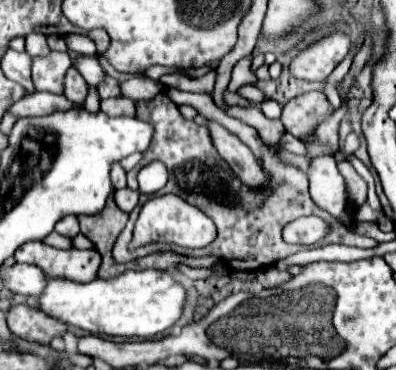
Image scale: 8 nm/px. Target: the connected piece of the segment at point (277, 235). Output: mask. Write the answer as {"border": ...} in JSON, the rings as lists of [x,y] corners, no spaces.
{"border":[[[164,92],[156,94],[152,100],[138,100],[136,116],[154,128],[154,136],[152,136],[148,150],[142,154],[142,162],[128,172],[128,188],[138,190],[136,174],[144,164],[148,164],[152,160],[164,162],[170,172],[170,180],[164,186],[164,194],[172,192],[172,194],[182,196],[190,204],[198,204],[198,208],[214,220],[214,224],[218,228],[218,236],[212,244],[208,244],[200,250],[176,248],[172,244],[148,244],[148,246],[136,248],[136,250],[128,250],[128,244],[132,240],[132,228],[138,218],[138,210],[144,204],[144,194],[140,194],[138,206],[130,212],[130,220],[114,244],[112,254],[114,254],[116,262],[130,262],[130,260],[138,260],[138,258],[158,252],[158,250],[172,250],[172,252],[178,252],[184,256],[216,254],[218,258],[222,258],[226,262],[226,266],[230,266],[234,270],[258,270],[258,268],[276,264],[278,260],[292,256],[294,252],[304,248],[298,244],[286,244],[282,240],[282,228],[300,216],[318,216],[330,224],[330,234],[322,240],[324,244],[340,242],[340,244],[348,244],[348,246],[356,246],[356,248],[376,248],[378,246],[378,242],[374,238],[366,238],[366,236],[358,236],[358,234],[350,232],[336,218],[332,218],[326,210],[318,208],[308,194],[306,174],[290,164],[280,164],[270,152],[264,156],[264,168],[270,176],[266,190],[252,192],[248,186],[244,186],[232,174],[230,166],[220,158],[220,154],[216,152],[216,148],[210,140],[210,130],[206,126],[198,126],[192,120],[186,120],[180,114],[178,106]]]}

